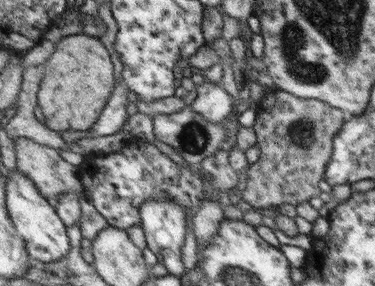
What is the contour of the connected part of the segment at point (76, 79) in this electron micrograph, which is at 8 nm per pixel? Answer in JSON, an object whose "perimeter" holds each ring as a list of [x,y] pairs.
{"perimeter":[[[85,33],[67,35],[56,44],[52,58],[46,60],[46,76],[39,91],[40,106],[52,131],[90,131],[98,122],[115,84],[114,62],[108,48],[97,37]]]}

